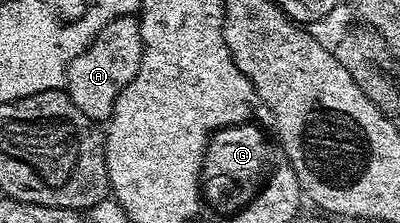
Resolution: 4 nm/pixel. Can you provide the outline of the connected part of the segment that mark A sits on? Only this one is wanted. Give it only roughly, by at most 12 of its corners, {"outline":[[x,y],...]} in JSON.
{"outline":[[116,17],[68,65],[66,92],[107,122],[138,75],[142,31]]}

